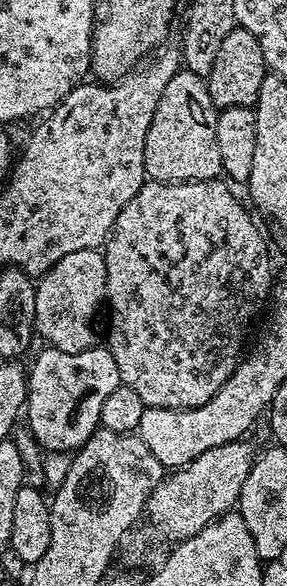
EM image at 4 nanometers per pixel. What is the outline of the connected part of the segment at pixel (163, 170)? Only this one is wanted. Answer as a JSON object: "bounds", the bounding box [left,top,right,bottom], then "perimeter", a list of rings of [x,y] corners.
{"bounds":[145,71,223,181],"perimeter":[[[180,71],[169,79],[169,87],[165,87],[165,95],[161,95],[161,103],[157,103],[157,111],[153,115],[153,123],[149,123],[149,135],[145,135],[145,171],[153,181],[214,181],[223,173],[221,167],[221,151],[217,148],[217,119],[220,110],[216,109],[213,99],[207,90],[207,82],[196,73]]]}

